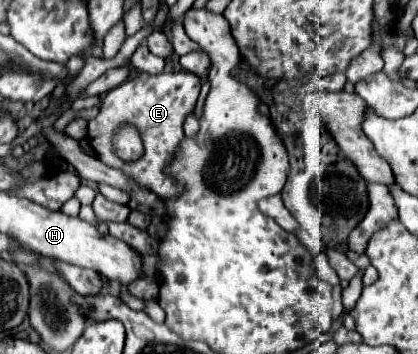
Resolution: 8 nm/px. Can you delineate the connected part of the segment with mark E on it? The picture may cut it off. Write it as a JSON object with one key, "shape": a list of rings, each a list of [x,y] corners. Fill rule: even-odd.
{"shape":[[[139,73],[137,77],[121,83],[121,87],[115,87],[105,95],[105,99],[101,101],[99,115],[89,121],[87,141],[93,147],[101,163],[123,171],[131,181],[135,181],[143,189],[153,191],[157,197],[171,199],[179,195],[179,187],[175,187],[175,183],[171,183],[171,179],[163,175],[163,167],[167,165],[167,159],[171,159],[179,141],[185,137],[183,119],[187,113],[193,111],[197,97],[199,97],[199,77],[197,75],[191,75],[191,73],[141,75]],[[125,121],[133,123],[139,129],[143,147],[145,147],[145,153],[133,163],[123,163],[121,159],[117,159],[111,147],[111,137],[113,137],[115,127]]]}

